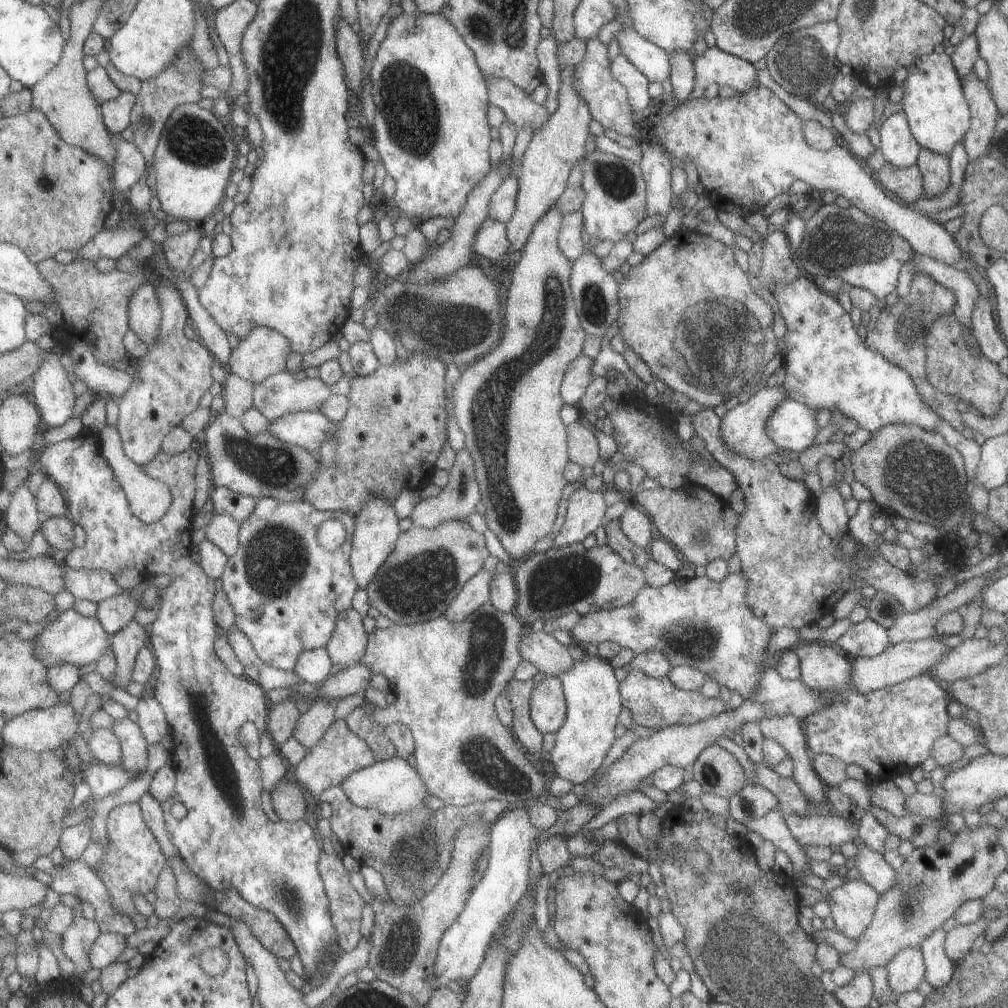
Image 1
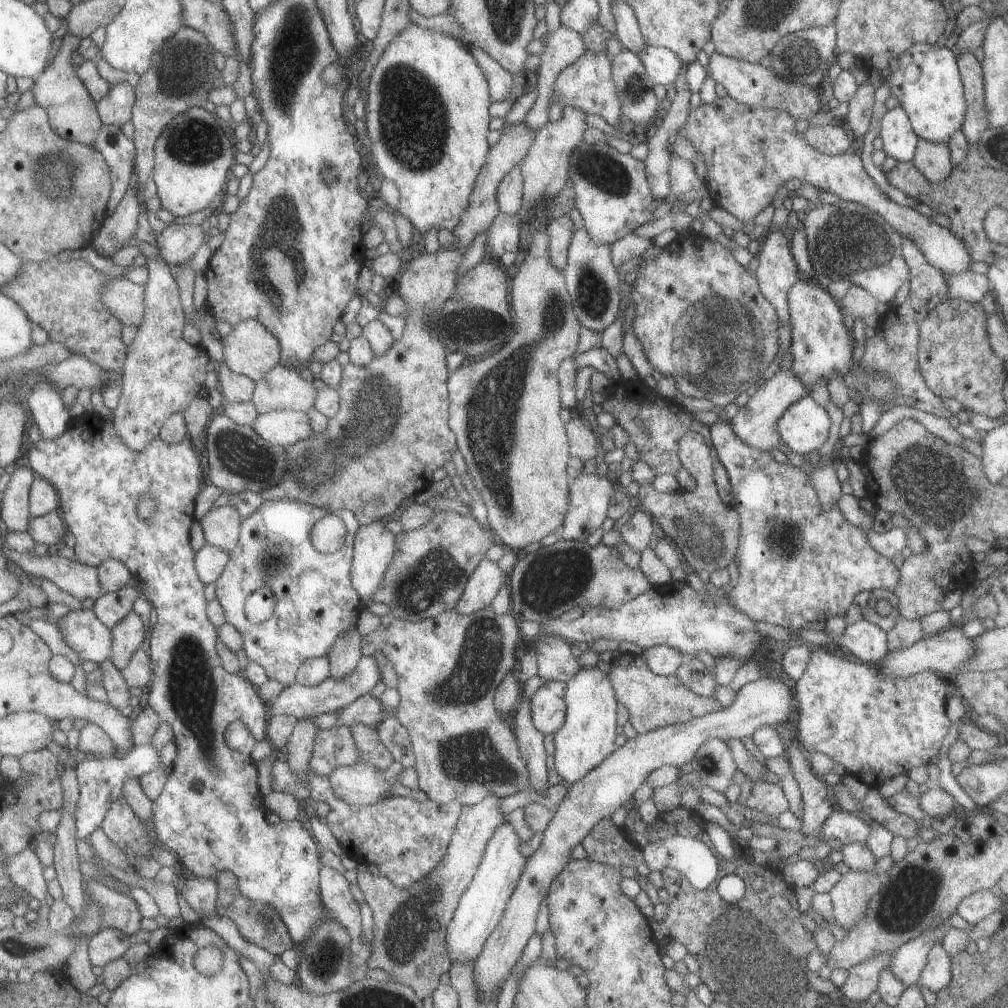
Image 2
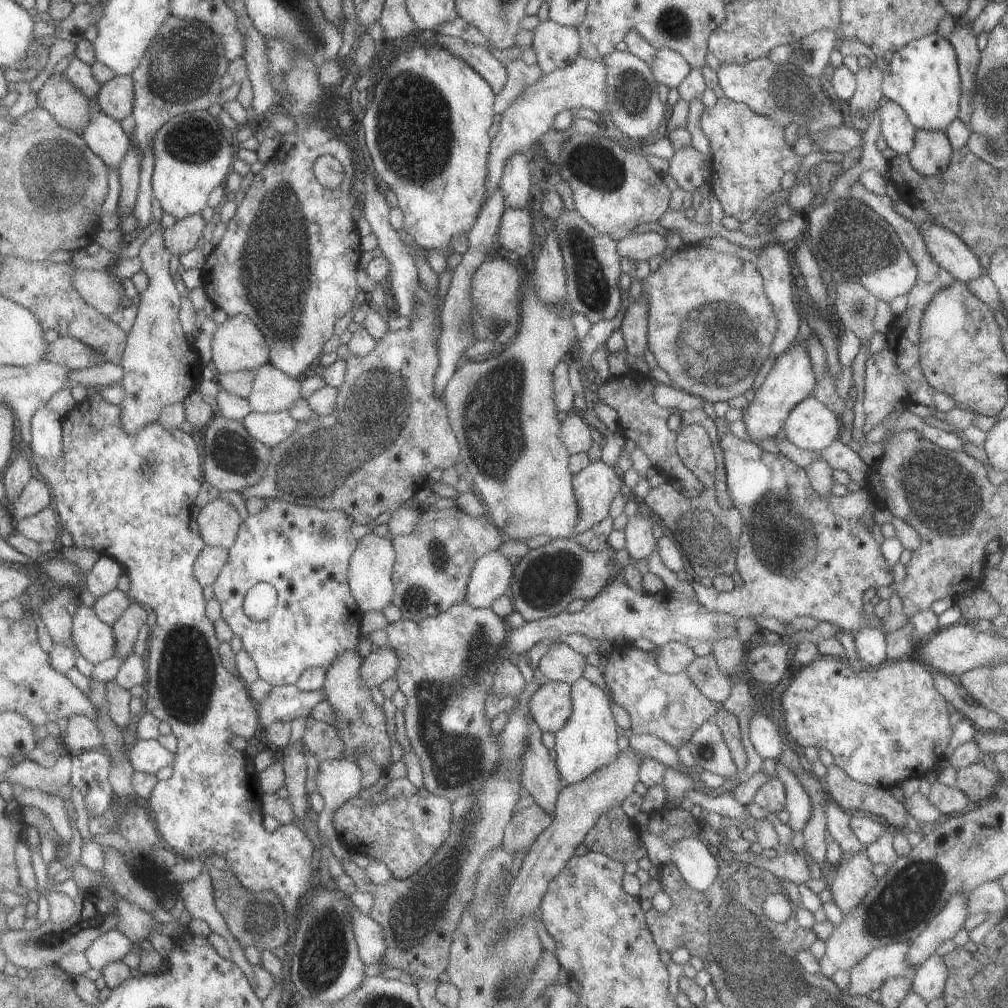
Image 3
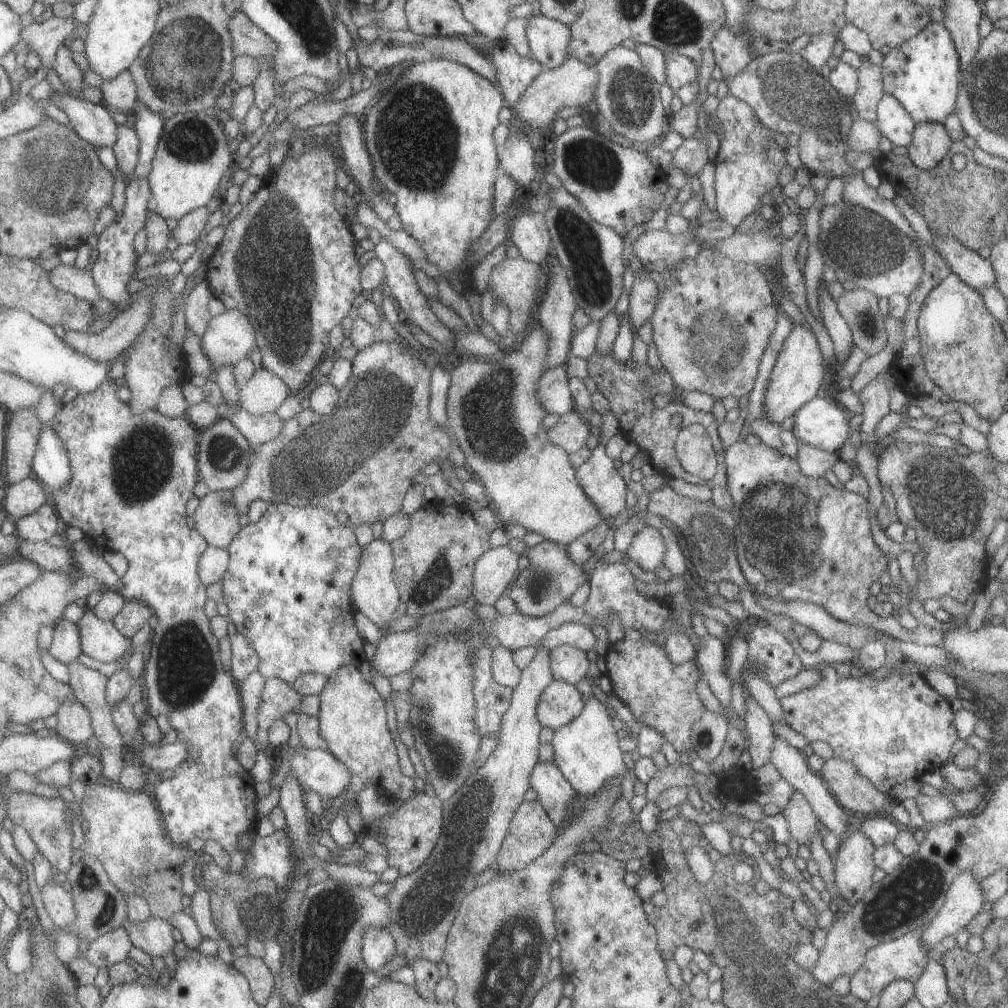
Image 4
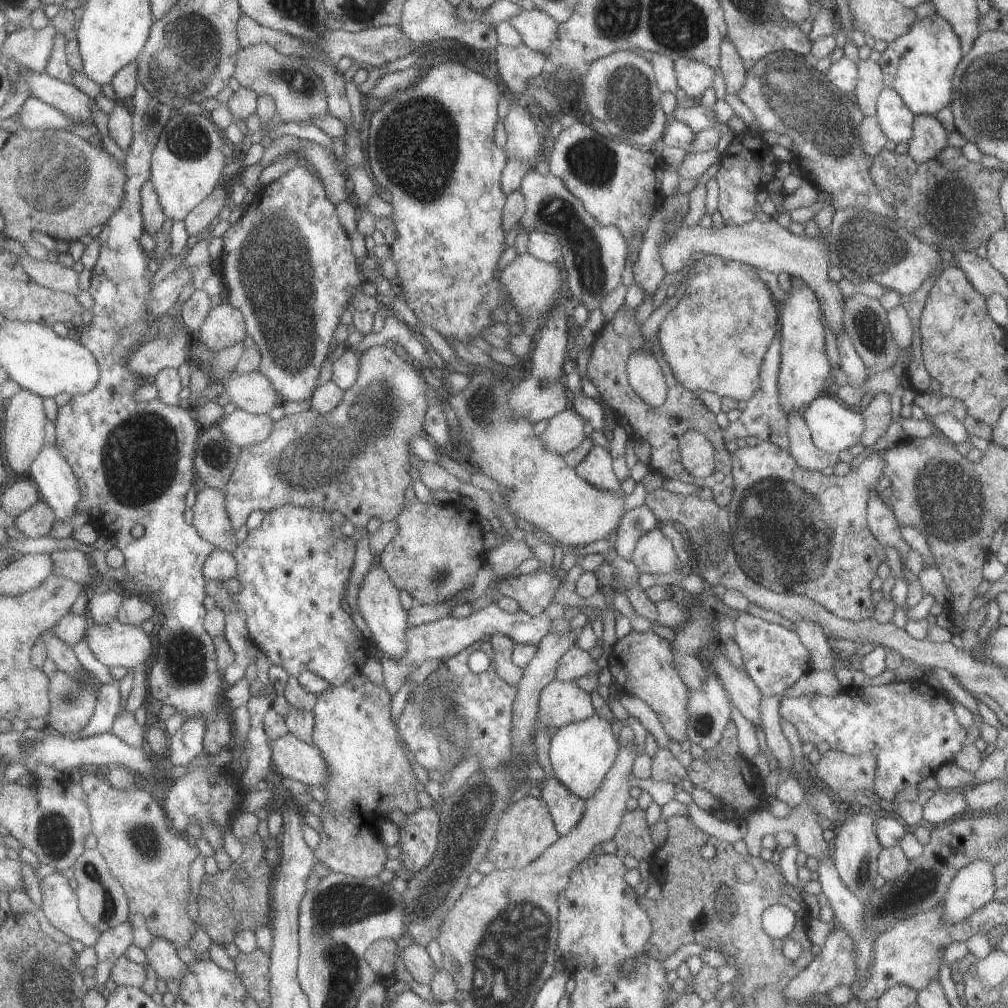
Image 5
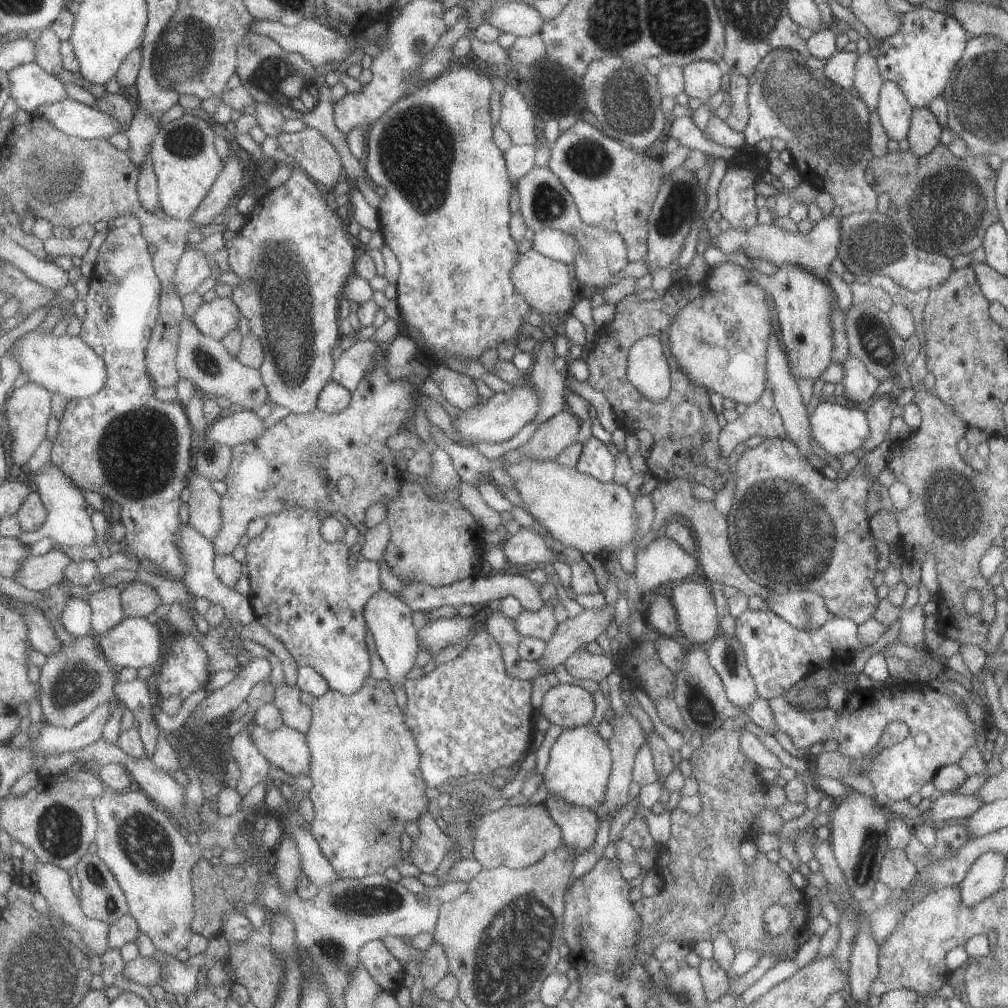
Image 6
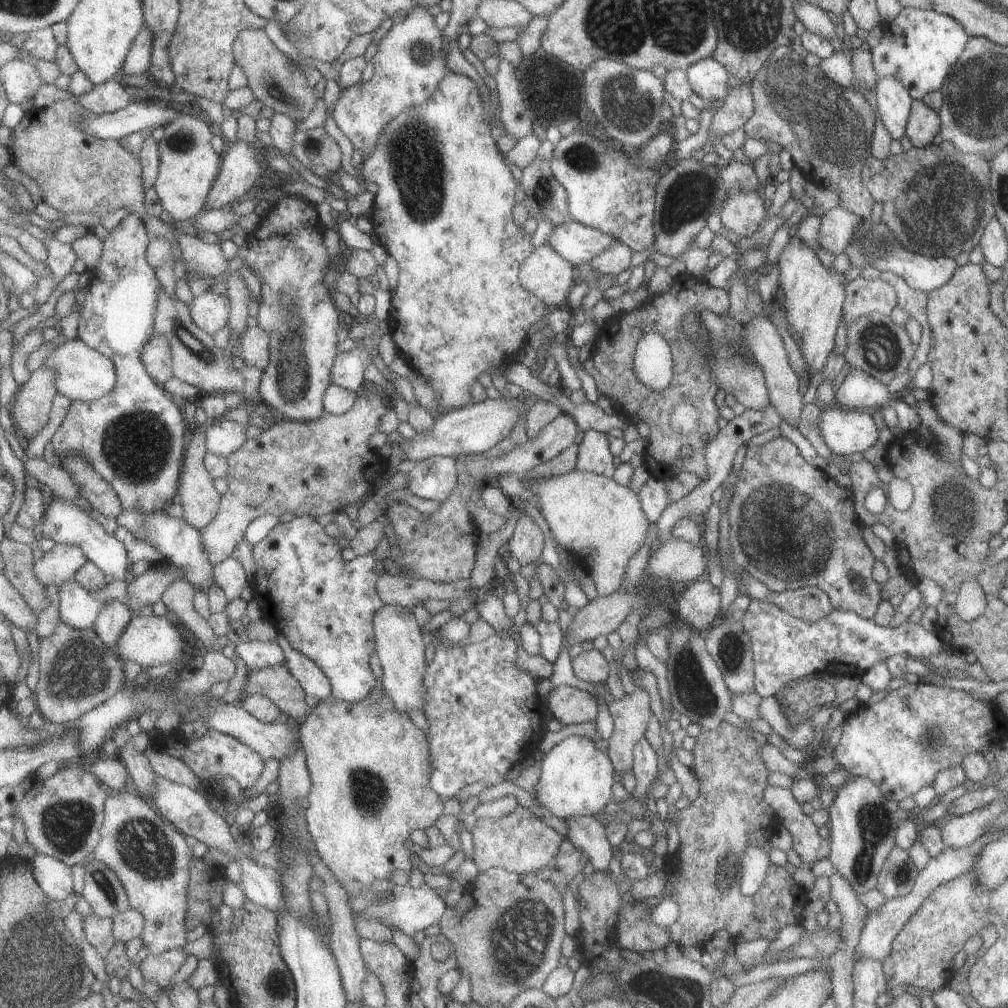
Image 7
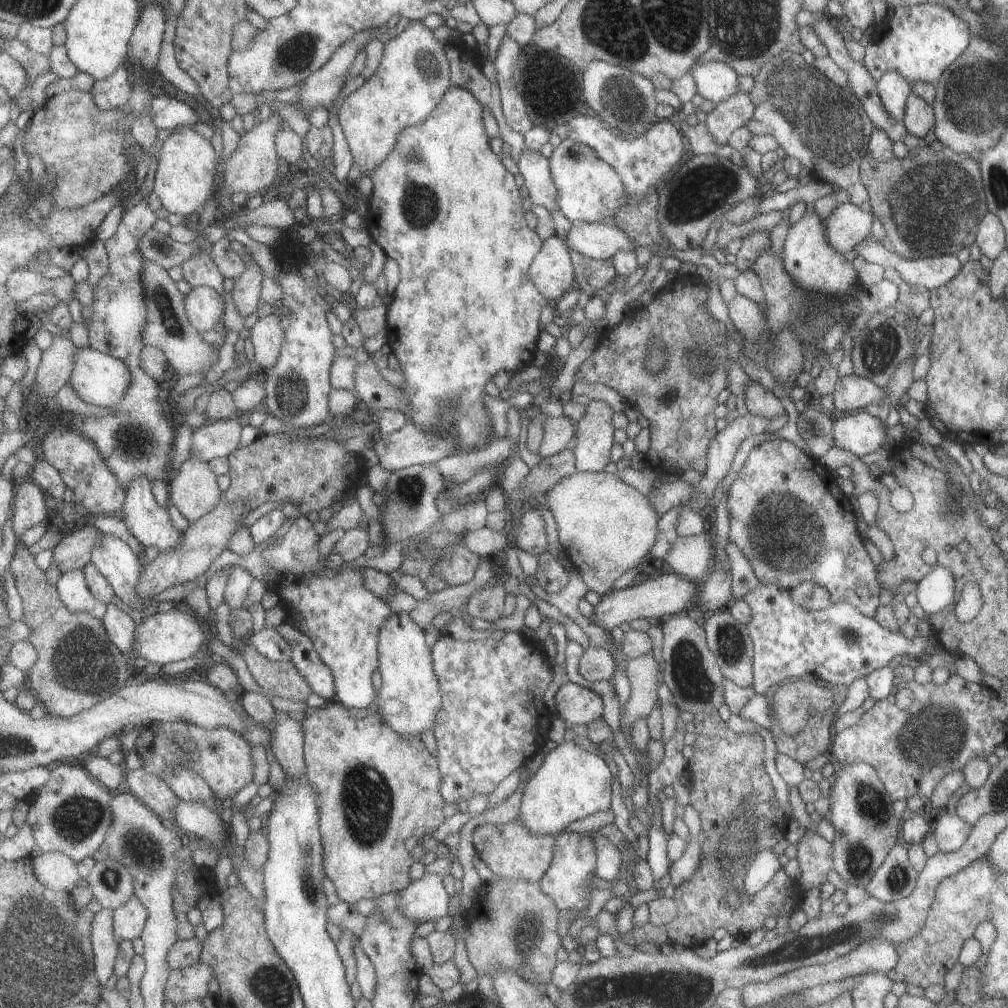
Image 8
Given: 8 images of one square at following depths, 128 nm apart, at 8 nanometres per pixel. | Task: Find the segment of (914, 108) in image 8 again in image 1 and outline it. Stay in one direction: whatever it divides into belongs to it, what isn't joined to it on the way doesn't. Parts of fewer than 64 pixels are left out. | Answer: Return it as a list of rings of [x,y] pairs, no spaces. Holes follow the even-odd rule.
[[[921,149],[915,166],[922,176],[922,196],[930,199],[939,196],[948,186],[948,157]]]

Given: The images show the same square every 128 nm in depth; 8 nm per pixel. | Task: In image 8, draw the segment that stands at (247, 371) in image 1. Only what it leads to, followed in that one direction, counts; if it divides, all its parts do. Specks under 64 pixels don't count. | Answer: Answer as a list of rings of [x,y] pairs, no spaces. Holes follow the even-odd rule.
[[[209,286],[193,287],[187,294],[185,304],[189,321],[200,332],[213,331],[225,314],[223,294]]]

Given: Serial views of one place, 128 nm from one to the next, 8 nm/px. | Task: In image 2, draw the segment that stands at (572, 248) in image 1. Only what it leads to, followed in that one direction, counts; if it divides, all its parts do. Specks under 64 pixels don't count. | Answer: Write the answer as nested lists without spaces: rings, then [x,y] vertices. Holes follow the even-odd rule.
[[[568,213],[550,220],[545,226],[547,233],[547,252],[550,263],[561,270],[566,261],[567,247],[575,230]]]

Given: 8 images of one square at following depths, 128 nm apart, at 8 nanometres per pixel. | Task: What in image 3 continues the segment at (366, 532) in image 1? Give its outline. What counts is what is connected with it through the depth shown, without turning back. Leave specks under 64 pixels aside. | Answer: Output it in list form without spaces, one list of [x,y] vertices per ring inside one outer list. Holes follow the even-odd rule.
[[[373,531],[359,540],[354,558],[350,564],[349,580],[350,589],[358,600],[362,612],[369,610],[380,611],[392,604],[394,595],[394,566],[397,555],[394,549],[394,541]]]

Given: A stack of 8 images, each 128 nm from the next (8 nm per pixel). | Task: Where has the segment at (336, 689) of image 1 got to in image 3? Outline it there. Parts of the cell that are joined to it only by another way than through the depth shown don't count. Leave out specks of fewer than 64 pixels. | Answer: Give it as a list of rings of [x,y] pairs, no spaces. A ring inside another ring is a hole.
[[[385,644],[377,652],[369,653],[364,657],[360,668],[362,683],[368,689],[381,686],[385,680],[394,678],[399,663],[397,653]],[[277,685],[259,705],[260,724],[267,728],[277,721],[297,720],[310,716],[327,698],[325,689],[303,691],[295,685]]]

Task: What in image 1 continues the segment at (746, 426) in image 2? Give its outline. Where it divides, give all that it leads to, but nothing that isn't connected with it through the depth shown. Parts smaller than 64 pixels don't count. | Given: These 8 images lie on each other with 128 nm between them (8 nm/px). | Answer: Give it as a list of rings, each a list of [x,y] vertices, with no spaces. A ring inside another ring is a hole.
[[[764,387],[751,395],[745,402],[739,403],[732,409],[726,410],[720,418],[719,438],[729,451],[744,456],[749,460],[763,459],[774,453],[777,448],[772,440],[764,433],[764,424],[776,404],[786,398],[782,387]]]

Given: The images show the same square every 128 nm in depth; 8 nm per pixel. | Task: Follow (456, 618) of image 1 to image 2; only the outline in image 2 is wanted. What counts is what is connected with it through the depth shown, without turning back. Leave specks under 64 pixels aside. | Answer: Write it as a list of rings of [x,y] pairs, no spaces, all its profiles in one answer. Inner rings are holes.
[[[483,558],[478,570],[471,575],[466,591],[456,604],[455,610],[462,615],[473,615],[479,609],[487,607],[494,599],[495,593],[506,584],[506,578],[496,562]]]

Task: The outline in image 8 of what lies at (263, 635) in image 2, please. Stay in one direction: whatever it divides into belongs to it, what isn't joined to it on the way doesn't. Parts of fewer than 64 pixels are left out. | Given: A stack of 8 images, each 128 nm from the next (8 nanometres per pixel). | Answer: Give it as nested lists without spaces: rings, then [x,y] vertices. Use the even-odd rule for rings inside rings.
[[[299,517],[291,529],[265,550],[265,563],[279,572],[280,579],[273,589],[279,594],[279,607],[288,615],[299,614],[298,624],[315,644],[321,660],[335,674],[334,701],[348,709],[368,709],[378,700],[373,686],[373,674],[379,670],[379,642],[383,624],[393,616],[387,601],[367,590],[361,569],[343,570],[325,568],[325,559],[319,554],[319,541],[311,520]]]

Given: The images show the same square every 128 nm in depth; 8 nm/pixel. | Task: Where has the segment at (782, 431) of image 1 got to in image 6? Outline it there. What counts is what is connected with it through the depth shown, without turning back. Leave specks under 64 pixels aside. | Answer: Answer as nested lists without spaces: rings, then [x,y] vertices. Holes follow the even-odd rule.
[[[820,401],[808,414],[810,435],[825,453],[841,457],[859,448],[868,433],[868,422],[861,408],[847,408]]]

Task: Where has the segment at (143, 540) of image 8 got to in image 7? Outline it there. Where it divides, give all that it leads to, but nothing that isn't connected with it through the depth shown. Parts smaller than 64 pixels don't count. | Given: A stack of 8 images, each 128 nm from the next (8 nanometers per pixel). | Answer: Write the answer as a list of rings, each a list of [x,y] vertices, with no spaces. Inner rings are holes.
[[[125,509],[117,518],[117,524],[126,528],[136,538],[143,539],[149,545],[158,550],[166,562],[182,569],[181,578],[187,579],[193,586],[207,593],[213,588],[214,564],[209,560],[207,551],[201,536],[201,531],[191,526],[184,518],[171,517],[165,512],[145,513],[141,509]]]

